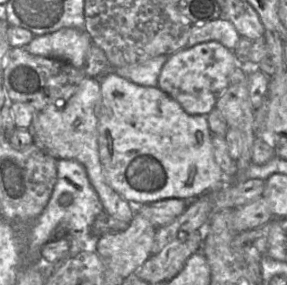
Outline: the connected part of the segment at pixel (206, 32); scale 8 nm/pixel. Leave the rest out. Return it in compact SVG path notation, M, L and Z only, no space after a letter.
M224 17L193 24L186 48L207 41L218 41L230 50L234 50L241 36L234 25Z

